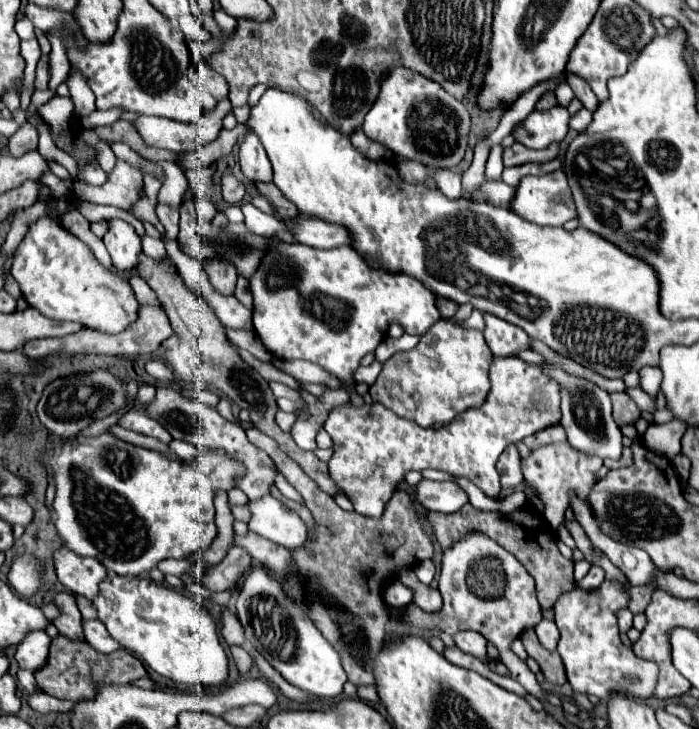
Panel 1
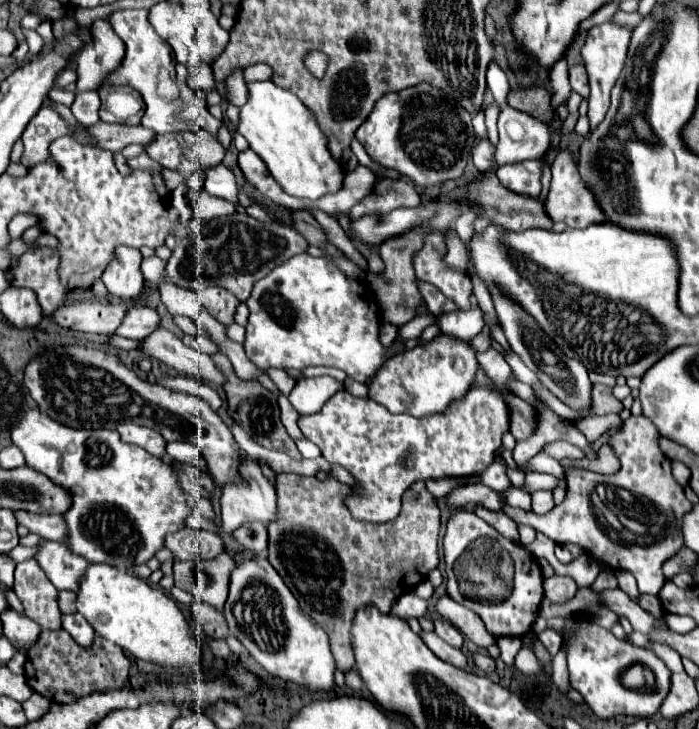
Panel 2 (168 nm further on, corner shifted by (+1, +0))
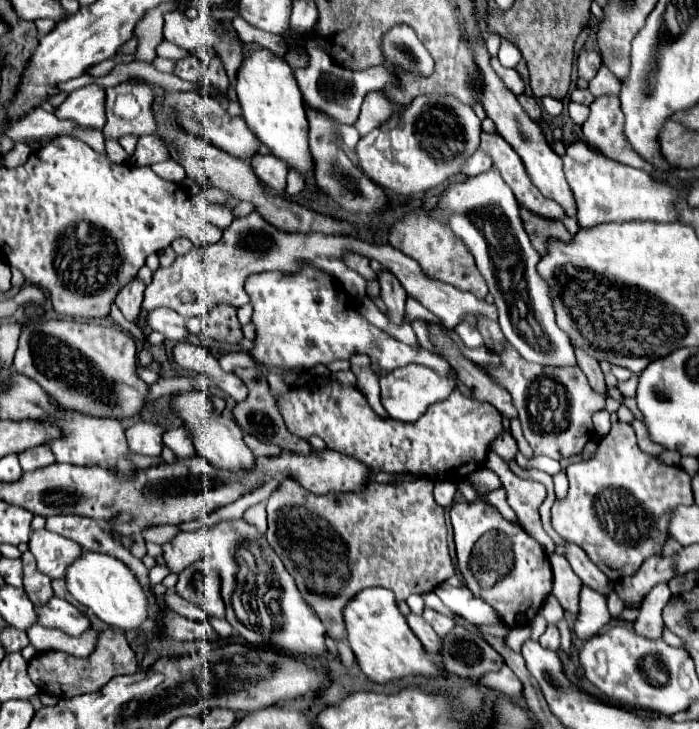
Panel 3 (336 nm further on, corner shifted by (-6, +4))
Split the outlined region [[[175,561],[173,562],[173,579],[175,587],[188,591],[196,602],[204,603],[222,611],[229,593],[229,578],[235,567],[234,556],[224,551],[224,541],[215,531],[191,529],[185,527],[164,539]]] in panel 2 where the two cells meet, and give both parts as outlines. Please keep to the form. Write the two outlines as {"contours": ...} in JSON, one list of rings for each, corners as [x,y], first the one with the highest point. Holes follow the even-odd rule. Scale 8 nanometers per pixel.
{"contours":[[[[185,527],[164,539],[175,561],[209,560],[224,552],[224,541],[215,531],[191,529]]],[[[225,551],[209,560],[174,561],[174,585],[188,591],[196,602],[222,611],[229,593],[230,574],[235,565],[234,556]]]]}

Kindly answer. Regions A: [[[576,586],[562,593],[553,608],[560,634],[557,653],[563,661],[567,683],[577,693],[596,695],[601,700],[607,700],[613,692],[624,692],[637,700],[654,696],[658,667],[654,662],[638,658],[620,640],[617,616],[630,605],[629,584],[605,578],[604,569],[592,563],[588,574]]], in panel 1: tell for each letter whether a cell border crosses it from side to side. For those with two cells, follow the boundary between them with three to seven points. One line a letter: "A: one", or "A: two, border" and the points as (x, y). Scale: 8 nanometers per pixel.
A: two, border (604, 577), (595, 588), (577, 588)

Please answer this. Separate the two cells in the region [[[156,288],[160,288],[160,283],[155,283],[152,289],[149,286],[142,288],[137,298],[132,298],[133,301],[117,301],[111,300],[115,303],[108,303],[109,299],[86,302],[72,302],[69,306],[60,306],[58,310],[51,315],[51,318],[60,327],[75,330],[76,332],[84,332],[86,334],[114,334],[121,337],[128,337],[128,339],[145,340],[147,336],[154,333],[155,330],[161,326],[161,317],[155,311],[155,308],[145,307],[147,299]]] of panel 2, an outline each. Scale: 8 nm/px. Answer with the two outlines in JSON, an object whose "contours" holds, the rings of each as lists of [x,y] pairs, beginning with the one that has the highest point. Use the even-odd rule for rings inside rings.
{"contours":[[[[155,283],[152,289],[149,286],[142,288],[137,298],[133,301],[117,301],[108,303],[109,299],[86,302],[72,302],[69,306],[60,306],[51,315],[51,318],[60,327],[84,332],[86,334],[114,334],[124,320],[125,314],[134,307],[144,306],[147,299],[156,288],[160,288],[160,283]]],[[[134,307],[125,314],[121,326],[116,331],[116,335],[128,337],[128,339],[145,340],[159,326],[161,326],[161,317],[155,311],[155,308]]]]}

